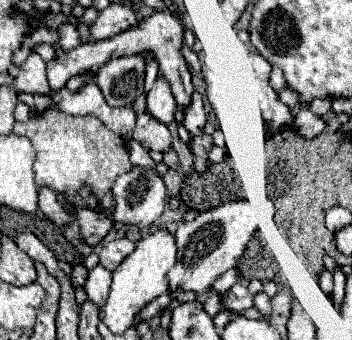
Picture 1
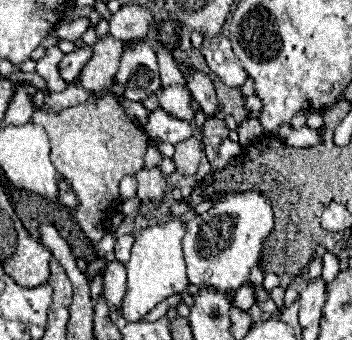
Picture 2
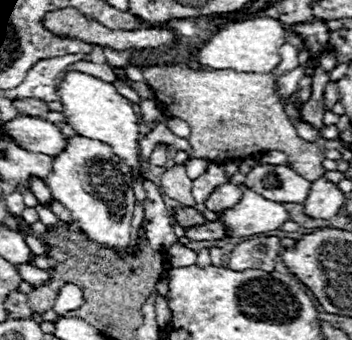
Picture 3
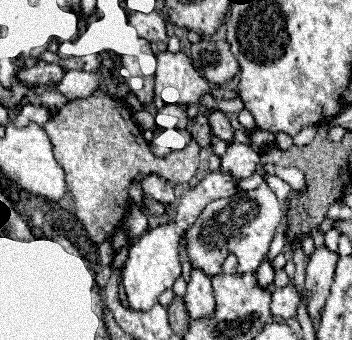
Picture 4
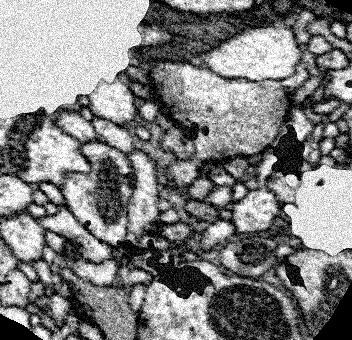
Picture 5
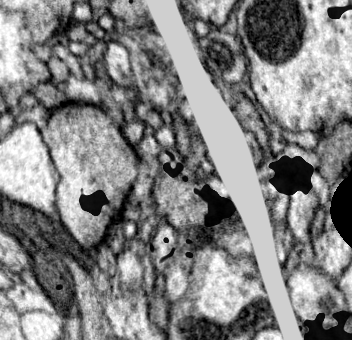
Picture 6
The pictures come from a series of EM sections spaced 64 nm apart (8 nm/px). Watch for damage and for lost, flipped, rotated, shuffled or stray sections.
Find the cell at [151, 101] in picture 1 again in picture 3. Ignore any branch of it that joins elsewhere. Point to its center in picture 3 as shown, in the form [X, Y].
[226, 197]

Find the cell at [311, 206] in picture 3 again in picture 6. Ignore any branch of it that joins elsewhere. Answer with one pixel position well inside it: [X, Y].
[159, 46]

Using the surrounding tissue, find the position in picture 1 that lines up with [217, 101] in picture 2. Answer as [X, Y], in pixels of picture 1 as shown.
[197, 111]

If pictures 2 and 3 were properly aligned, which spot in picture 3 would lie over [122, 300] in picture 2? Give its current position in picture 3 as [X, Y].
[83, 68]

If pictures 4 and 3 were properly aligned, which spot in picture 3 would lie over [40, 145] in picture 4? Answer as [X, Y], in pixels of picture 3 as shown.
[253, 63]

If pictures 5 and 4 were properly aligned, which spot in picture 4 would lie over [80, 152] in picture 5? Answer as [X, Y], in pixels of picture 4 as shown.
[216, 264]

